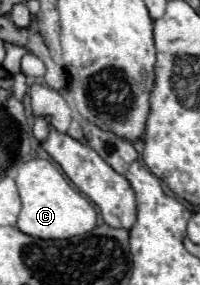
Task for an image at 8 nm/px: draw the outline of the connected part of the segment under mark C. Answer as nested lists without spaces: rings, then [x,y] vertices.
[[[30,159],[16,173],[16,185],[22,199],[22,211],[16,227],[32,237],[40,239],[70,239],[84,235],[96,227],[96,211],[92,203],[78,193],[64,177],[64,173],[46,159]]]

